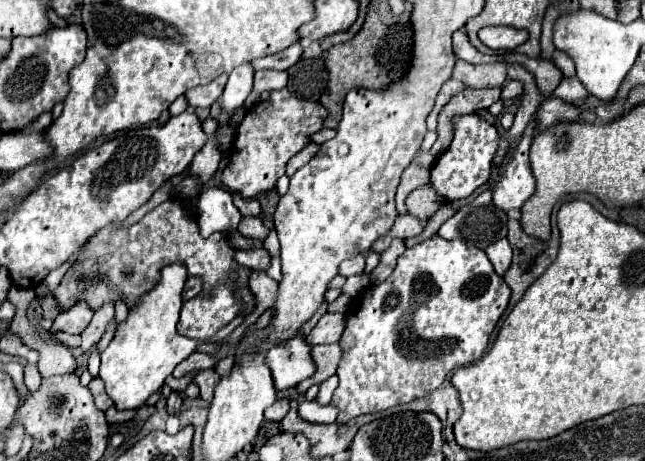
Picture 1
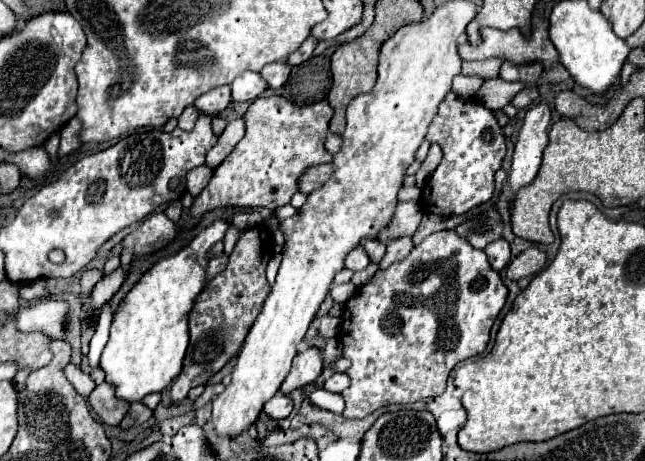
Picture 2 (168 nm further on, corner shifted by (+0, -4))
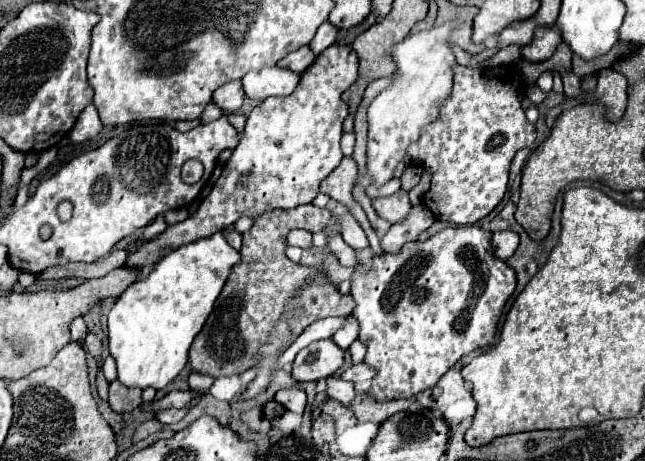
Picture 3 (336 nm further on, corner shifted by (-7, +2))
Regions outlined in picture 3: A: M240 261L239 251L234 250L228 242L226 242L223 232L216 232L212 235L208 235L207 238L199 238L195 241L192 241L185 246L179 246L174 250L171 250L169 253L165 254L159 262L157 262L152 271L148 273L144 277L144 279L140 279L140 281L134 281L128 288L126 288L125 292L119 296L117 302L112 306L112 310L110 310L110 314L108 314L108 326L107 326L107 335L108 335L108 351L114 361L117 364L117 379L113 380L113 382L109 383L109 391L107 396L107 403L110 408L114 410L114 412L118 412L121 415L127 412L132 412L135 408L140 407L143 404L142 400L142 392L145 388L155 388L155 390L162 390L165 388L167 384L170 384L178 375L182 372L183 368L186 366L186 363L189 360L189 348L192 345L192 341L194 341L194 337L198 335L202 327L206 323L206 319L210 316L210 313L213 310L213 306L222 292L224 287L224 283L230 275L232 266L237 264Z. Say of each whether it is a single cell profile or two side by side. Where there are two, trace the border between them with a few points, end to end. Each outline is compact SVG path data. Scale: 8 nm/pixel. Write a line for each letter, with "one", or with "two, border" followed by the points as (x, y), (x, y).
A: two, border (117, 378), (128, 387), (139, 387), (142, 390)

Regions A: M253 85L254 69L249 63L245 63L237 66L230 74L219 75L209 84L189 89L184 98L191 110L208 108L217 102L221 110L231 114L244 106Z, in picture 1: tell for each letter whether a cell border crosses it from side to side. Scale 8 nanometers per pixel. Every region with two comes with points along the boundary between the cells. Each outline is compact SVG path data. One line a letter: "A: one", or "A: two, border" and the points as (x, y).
A: two, border (228, 74), (223, 88), (216, 101)

